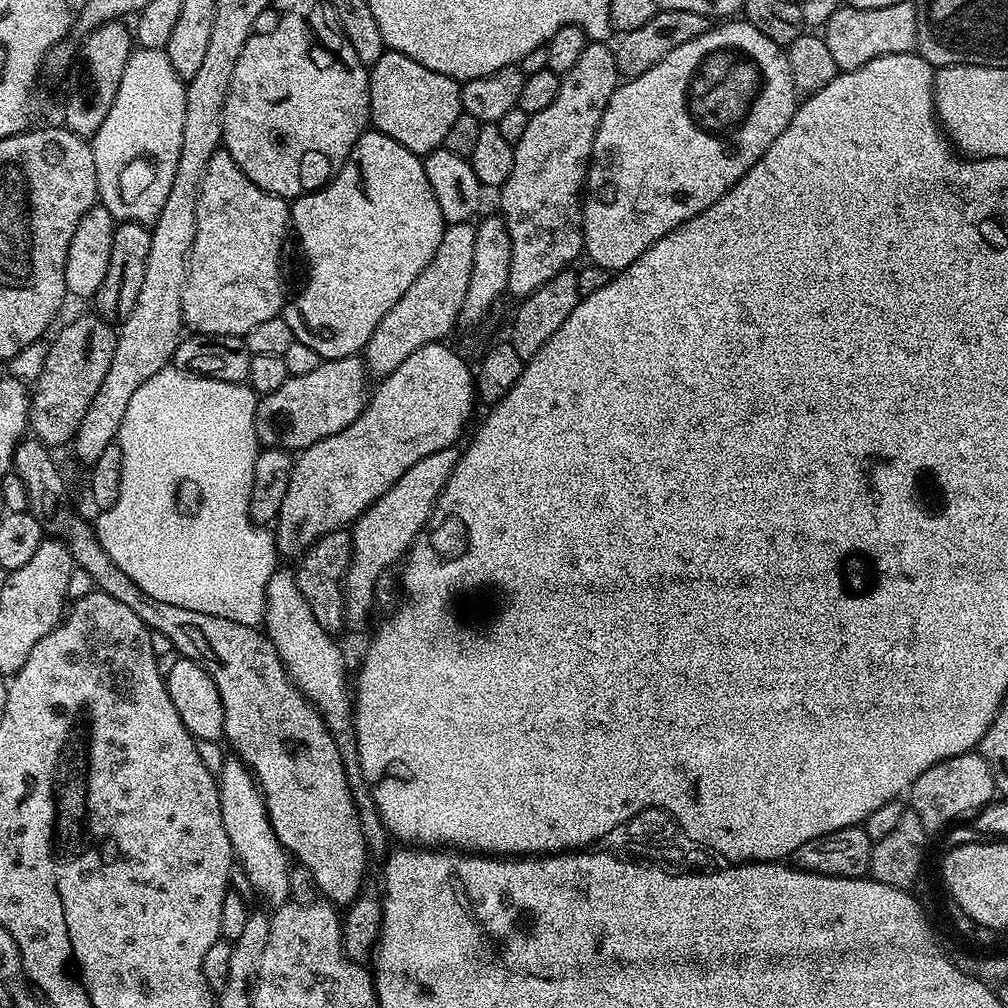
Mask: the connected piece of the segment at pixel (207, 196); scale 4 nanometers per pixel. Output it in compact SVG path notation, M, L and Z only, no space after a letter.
M216 149L200 187L195 242L180 303L181 319L189 331L241 336L283 311L286 295L282 292L280 250L290 221L285 197L261 190L246 178L228 151Z

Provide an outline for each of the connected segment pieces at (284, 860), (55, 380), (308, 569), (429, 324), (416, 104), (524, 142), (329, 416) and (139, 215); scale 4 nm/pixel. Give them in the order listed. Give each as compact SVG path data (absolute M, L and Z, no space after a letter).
M231 758L218 768L220 786L220 805L222 822L230 838L233 857L244 868L246 878L250 878L253 889L271 906L279 906L289 899L288 896L288 860L289 853L278 842L274 830L268 821L268 811L264 797L257 788L251 772L244 766L243 760Z
M92 314L68 323L53 340L29 399L29 429L42 444L55 448L67 445L75 436L110 368L116 345L115 333L104 318Z
M339 528L322 538L318 538L299 557L297 568L294 568L296 585L302 590L302 598L306 598L306 606L314 613L314 619L322 630L336 634L344 622L344 575L352 561L351 531Z
M472 222L449 223L442 234L442 242L438 242L438 250L434 250L434 258L414 278L410 288L416 288L416 350L422 350L427 344L439 344L452 332L452 327L457 327L462 310L462 302L466 302L466 290L470 287L470 278L477 271L478 260L474 256L474 242L477 225Z
M385 50L378 62L370 65L368 93L370 94L370 124L375 131L394 138L406 150L427 154L444 143L454 118L461 114L461 85L446 74L434 74L426 66L418 66L414 58Z
M596 41L596 48L586 44L588 52L582 50L584 56L579 56L576 68L570 68L572 76L564 75L568 80L560 79L558 95L560 100L554 98L544 110L531 115L528 119L526 131L522 134L514 146L514 152L520 152L520 172L579 172L585 169L591 159L592 148L596 140L597 128L601 122L601 116L609 104L610 98L620 82L620 75L617 70L615 51L609 43Z
M359 355L341 360L326 360L310 374L289 375L278 390L260 396L256 402L256 439L264 448L283 448L285 452L299 453L305 448L346 430L358 414L362 414L370 395L370 373Z
M140 46L132 52L129 61L126 62L126 68L122 73L121 81L118 85L118 92L114 95L113 106L106 116L102 126L90 138L92 153L94 154L94 170L98 178L98 200L110 210L110 214L116 221L128 221L130 223L143 224L151 226L156 223L158 214L162 210L162 205L166 202L166 194L170 194L170 185L174 183L174 170L178 170L178 154L182 150L182 122L186 122L186 94L184 89L185 81L177 76L174 66L170 66L170 58L167 51L160 46Z

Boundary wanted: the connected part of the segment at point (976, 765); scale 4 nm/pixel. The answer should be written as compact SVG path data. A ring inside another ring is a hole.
M973 750L954 758L946 758L930 766L926 774L919 776L910 789L910 808L918 814L926 832L934 834L939 828L946 827L951 820L956 820L967 812L979 812L984 805L993 803L996 795L994 774L990 774L990 766L986 766L979 751Z

